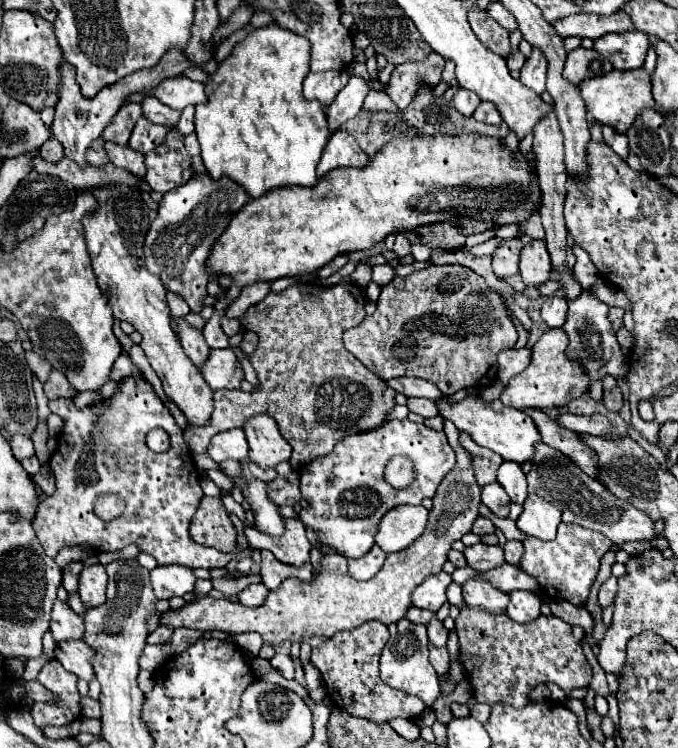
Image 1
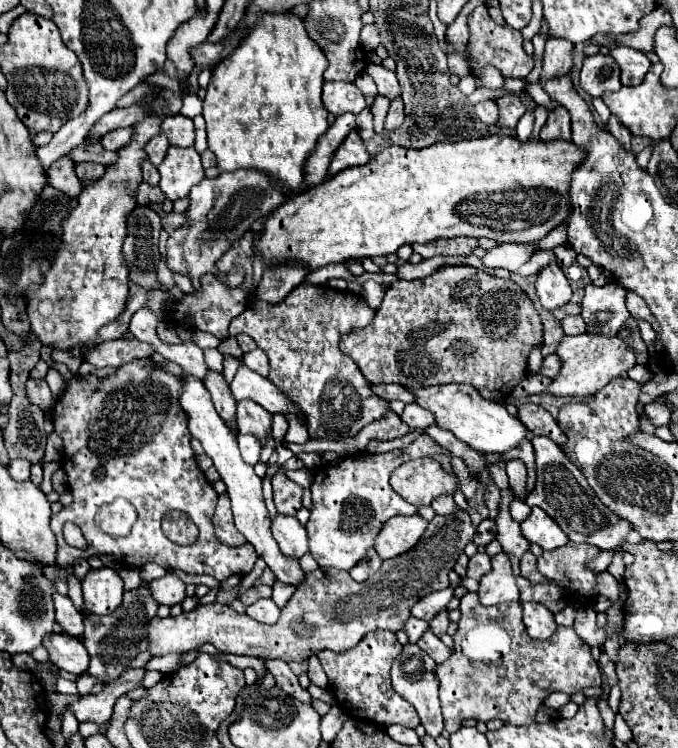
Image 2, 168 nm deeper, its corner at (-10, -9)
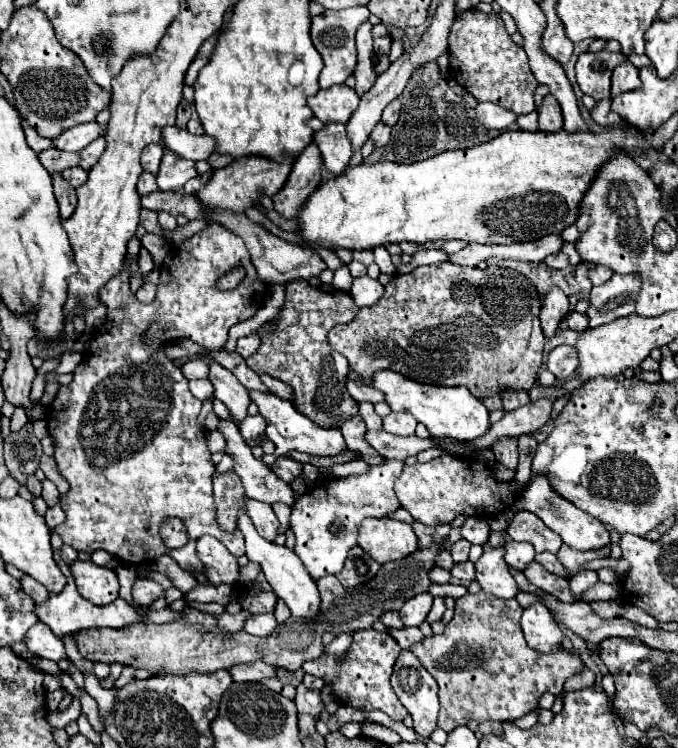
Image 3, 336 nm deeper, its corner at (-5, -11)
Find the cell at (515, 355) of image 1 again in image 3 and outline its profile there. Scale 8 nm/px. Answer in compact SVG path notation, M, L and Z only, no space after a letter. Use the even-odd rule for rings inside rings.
M557 346L549 354L547 368L557 376L557 378L569 378L577 370L577 352L573 352L573 346Z

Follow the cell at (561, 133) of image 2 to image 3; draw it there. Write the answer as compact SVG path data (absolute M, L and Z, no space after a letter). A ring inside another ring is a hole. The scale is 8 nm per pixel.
M545 96L541 106L537 108L539 112L539 130L541 132L557 132L563 128L563 116L561 116L561 106L553 96Z

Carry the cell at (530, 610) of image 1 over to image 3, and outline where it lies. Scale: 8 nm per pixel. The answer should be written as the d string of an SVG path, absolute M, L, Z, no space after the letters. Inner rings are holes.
M535 602L533 606L529 606L521 616L521 628L529 648L533 648L535 652L545 654L557 652L557 648L561 648L563 632L545 604Z

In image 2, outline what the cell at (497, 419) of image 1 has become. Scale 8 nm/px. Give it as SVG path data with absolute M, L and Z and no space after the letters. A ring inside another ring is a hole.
M444 384L416 390L416 402L426 406L436 416L436 426L452 432L458 440L466 442L482 454L506 454L514 450L522 440L526 440L528 428L520 418L510 416L502 404L484 400L470 384Z

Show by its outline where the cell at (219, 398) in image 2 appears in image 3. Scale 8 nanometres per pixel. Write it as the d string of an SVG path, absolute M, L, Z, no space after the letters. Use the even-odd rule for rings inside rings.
M221 420L219 432L223 432L227 438L225 452L233 456L233 462L235 462L233 470L239 474L239 478L245 486L245 494L249 498L255 498L265 504L275 504L275 502L283 502L287 506L295 504L293 490L289 488L289 484L281 482L271 472L269 466L265 466L263 462L253 458L251 448L245 444L245 440L239 434L239 428L235 424Z

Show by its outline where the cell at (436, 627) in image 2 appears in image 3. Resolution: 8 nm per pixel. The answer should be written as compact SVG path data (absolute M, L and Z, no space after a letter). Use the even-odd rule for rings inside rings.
M433 598L433 608L431 608L431 612L427 614L427 622L433 624L433 622L441 620L443 612L445 612L445 602L443 602L443 598Z

